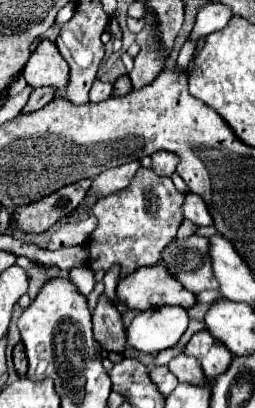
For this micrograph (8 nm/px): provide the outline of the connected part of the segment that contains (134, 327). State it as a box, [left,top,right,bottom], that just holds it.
[127,306,187,354]

